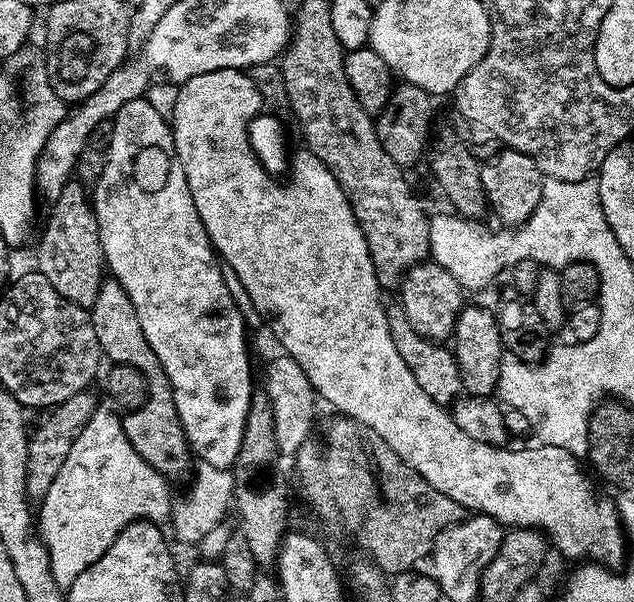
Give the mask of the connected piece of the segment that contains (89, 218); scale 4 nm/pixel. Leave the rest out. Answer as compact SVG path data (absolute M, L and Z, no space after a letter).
M72 178L57 200L49 204L49 210L51 213L47 216L43 237L39 240L37 271L49 280L61 297L90 310L97 302L97 294L105 279L103 247L92 197L78 178Z

